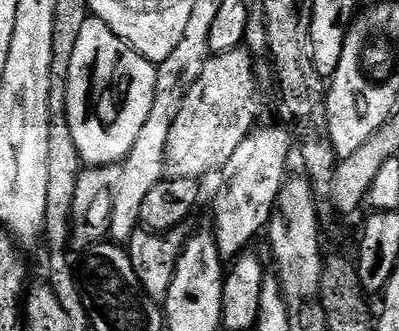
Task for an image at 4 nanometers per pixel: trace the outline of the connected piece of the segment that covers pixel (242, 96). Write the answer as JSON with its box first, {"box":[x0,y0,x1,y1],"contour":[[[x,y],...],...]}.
{"box":[165,47,261,179],"contour":[[[242,47],[210,56],[199,77],[191,83],[179,115],[171,123],[171,135],[167,135],[165,171],[168,176],[205,179],[212,169],[220,171],[258,124],[261,89],[247,49]]]}

